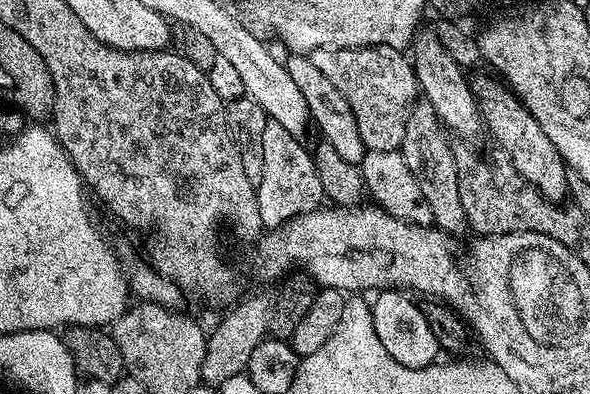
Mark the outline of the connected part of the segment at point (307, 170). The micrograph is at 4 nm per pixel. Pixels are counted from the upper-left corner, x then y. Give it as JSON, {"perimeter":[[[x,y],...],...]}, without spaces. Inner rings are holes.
{"perimeter":[[[267,121],[262,137],[262,179],[257,179],[258,207],[263,227],[277,228],[283,226],[301,214],[307,214],[323,205],[324,195],[320,176],[314,167],[314,159],[309,149],[301,146],[299,139],[280,128],[280,124]]]}

